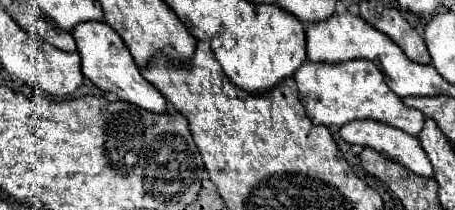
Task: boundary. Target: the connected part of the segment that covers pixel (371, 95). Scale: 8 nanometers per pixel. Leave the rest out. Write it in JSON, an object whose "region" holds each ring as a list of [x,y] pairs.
{"region":[[[355,59],[355,61],[339,63],[339,65],[305,61],[301,69],[293,75],[293,79],[297,81],[301,103],[309,119],[313,121],[313,125],[341,127],[349,121],[373,119],[373,121],[397,127],[415,137],[423,129],[423,121],[425,121],[423,113],[403,105],[401,97],[387,87],[383,73],[373,65],[373,61]]]}

